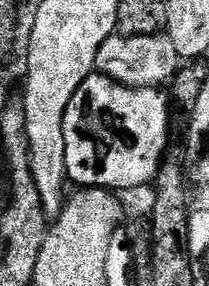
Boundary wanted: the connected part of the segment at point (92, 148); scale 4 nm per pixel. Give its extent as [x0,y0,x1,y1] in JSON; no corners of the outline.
[62,73,170,193]

